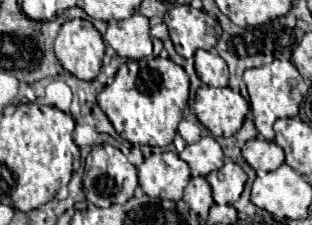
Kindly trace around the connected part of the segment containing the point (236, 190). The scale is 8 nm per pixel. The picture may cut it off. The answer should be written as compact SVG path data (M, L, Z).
M226 160L226 164L220 170L208 174L206 180L212 186L216 204L234 204L244 190L246 172L242 170L240 164Z

